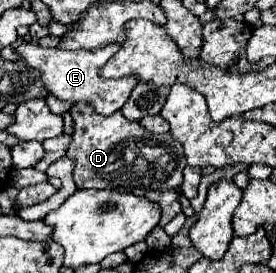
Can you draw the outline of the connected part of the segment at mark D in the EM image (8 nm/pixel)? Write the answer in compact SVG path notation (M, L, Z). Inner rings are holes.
M74 104L70 116L74 120L74 132L66 156L76 162L72 178L80 190L108 188L144 196L146 190L172 190L182 186L186 158L182 146L172 140L170 134L154 136L138 122L126 120L120 112L102 116L86 104ZM154 166L156 170L152 170Z

